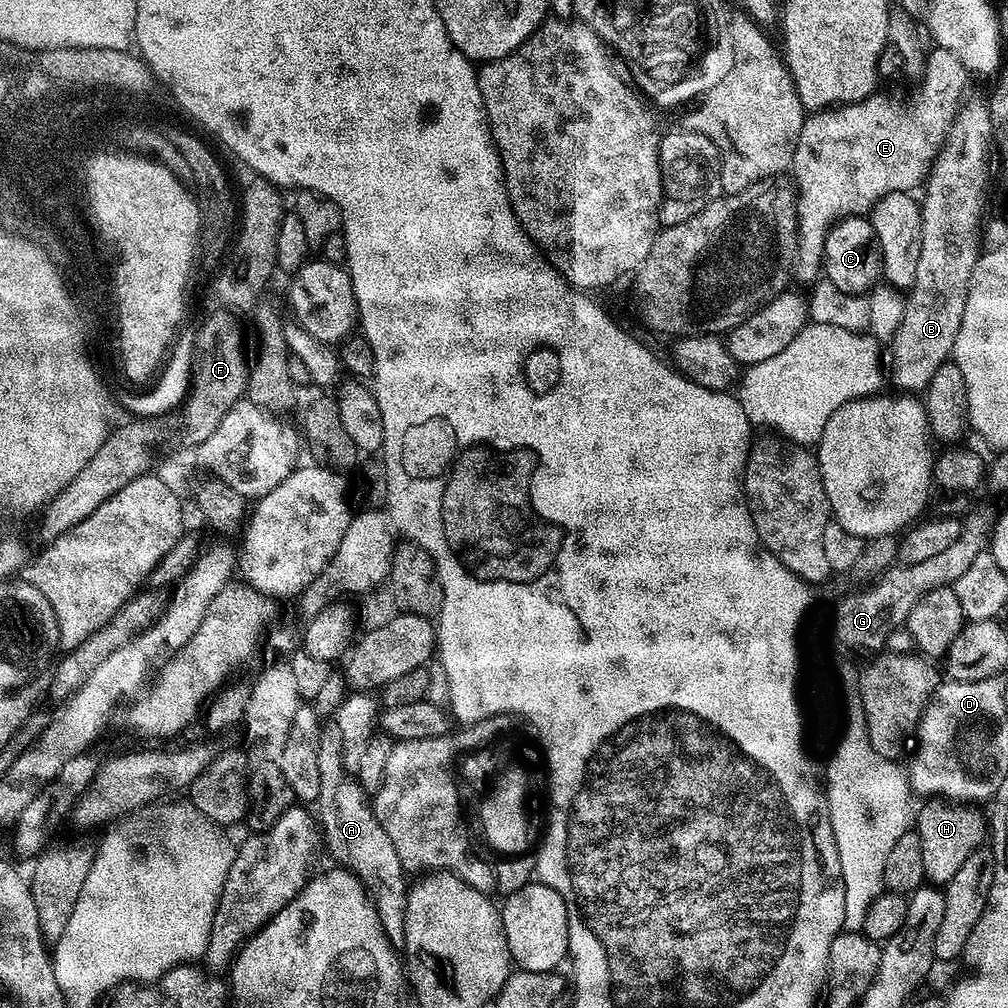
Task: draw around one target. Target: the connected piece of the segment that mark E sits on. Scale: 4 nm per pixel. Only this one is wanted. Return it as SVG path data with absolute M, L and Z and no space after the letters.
M933 47L932 57L927 57L922 72L924 89L909 104L895 104L888 96L873 94L856 104L831 108L827 112L814 112L805 119L798 146L794 150L791 175L799 189L796 210L800 214L800 255L799 259L808 264L819 265L824 258L826 234L840 220L848 216L864 216L871 213L883 196L892 192L911 193L927 181L944 138L952 121L962 106L960 95L968 84L970 73L961 60L950 50Z

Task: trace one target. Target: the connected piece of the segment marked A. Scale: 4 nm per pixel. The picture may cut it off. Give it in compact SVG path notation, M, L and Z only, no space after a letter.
M334 718L321 721L318 748L318 772L321 789L316 801L316 814L321 826L325 849L332 854L339 867L344 867L367 889L392 947L403 949L405 942L405 910L408 905L410 886L404 870L391 845L386 830L378 822L375 807L359 781L348 771L342 754L342 730Z

